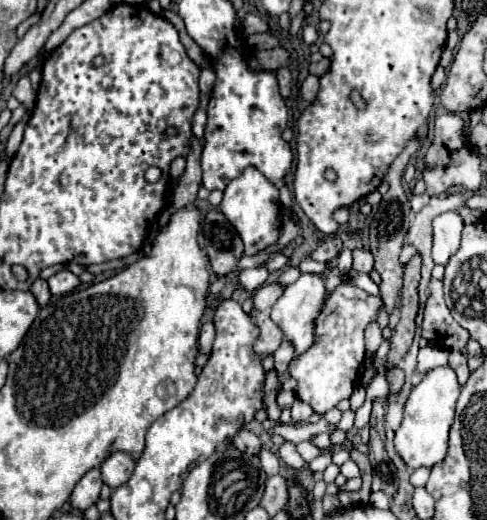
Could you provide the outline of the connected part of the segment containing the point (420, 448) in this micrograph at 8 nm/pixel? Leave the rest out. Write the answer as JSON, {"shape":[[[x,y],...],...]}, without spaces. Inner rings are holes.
{"shape":[[[435,367],[411,391],[405,403],[403,423],[395,431],[395,449],[409,469],[419,469],[419,467],[431,469],[433,465],[441,463],[441,459],[445,459],[449,447],[449,429],[453,425],[460,390],[457,375],[451,367]]]}

